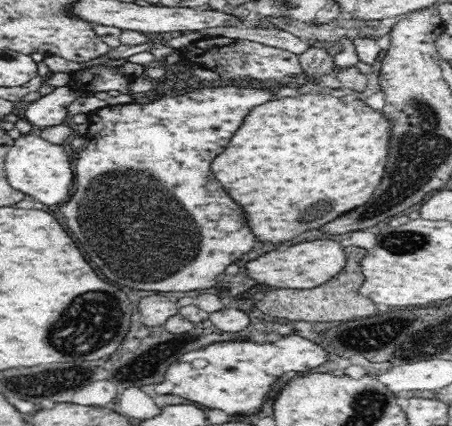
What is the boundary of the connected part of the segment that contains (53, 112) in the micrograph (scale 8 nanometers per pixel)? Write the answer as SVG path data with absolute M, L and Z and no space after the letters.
M69 85L55 87L51 93L29 104L28 108L22 111L22 117L32 124L35 131L57 126L65 122L69 112L67 106L75 102L77 97L75 90Z

